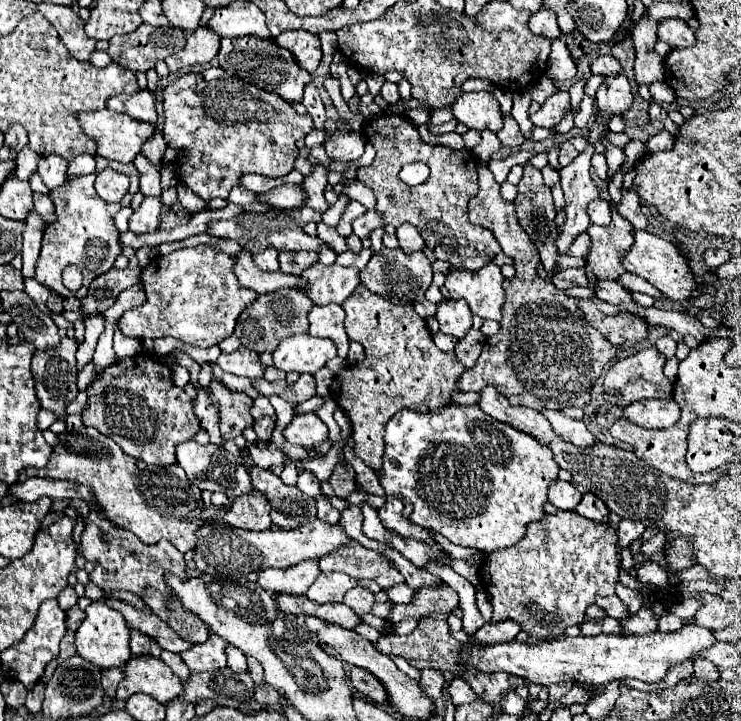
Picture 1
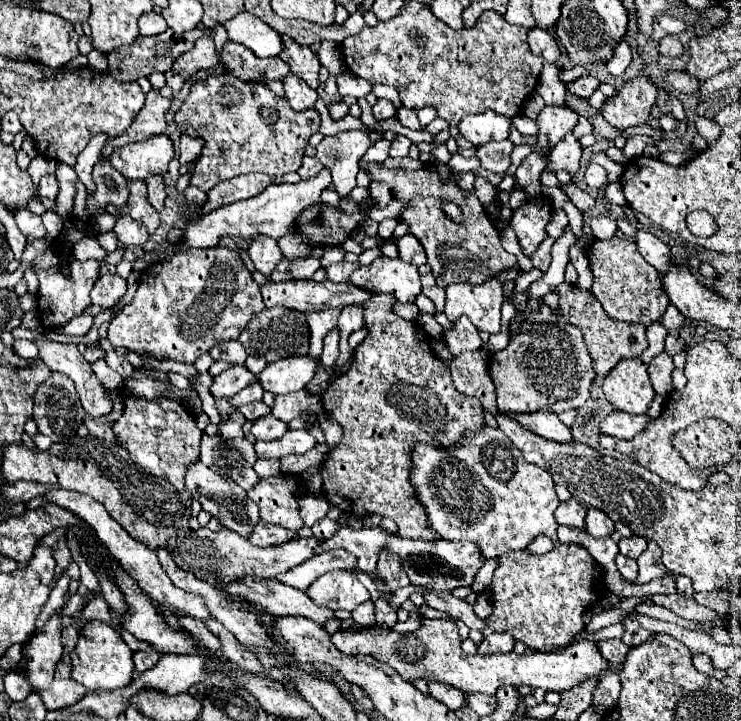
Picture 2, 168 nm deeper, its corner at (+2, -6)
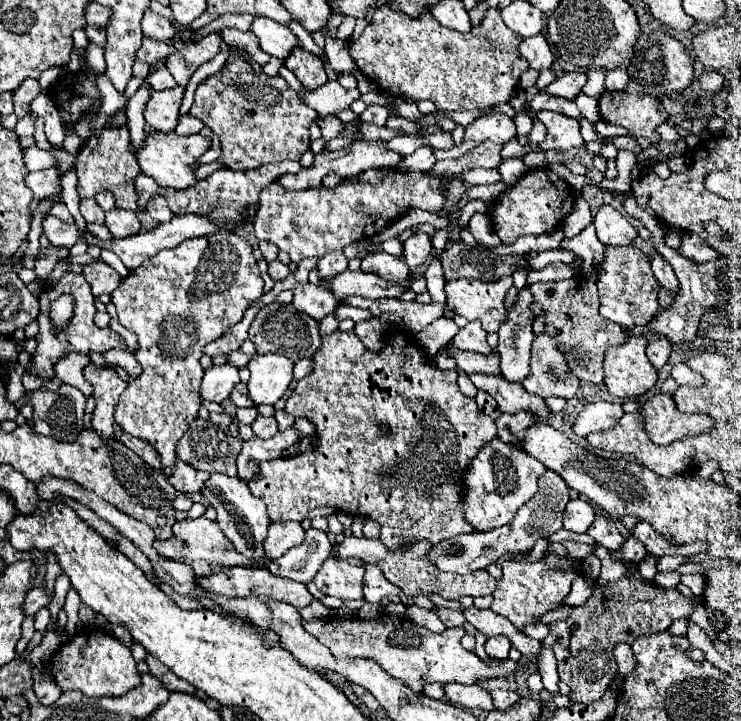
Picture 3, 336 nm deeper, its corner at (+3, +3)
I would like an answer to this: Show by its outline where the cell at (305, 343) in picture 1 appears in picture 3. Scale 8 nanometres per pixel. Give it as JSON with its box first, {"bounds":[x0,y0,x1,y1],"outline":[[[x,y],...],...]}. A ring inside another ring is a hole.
{"bounds":[247,355,293,405],"outline":[[[255,355],[247,367],[251,371],[247,395],[255,405],[275,405],[293,379],[293,361],[283,355]]]}

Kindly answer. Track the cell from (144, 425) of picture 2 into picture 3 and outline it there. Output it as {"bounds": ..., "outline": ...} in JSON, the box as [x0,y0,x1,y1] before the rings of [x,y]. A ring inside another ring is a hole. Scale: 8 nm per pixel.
{"bounds":[167,459,209,493],"outline":[[[177,459],[175,473],[171,477],[167,477],[167,479],[177,491],[193,493],[193,491],[201,491],[201,487],[205,487],[205,479],[209,479],[209,473],[207,471],[197,471],[191,465]]]}

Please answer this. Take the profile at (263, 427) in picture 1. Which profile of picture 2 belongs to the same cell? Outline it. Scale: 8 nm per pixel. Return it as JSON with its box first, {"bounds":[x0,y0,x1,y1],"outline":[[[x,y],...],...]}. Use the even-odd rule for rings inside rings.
{"bounds":[250,414,288,440],"outline":[[[268,414],[268,416],[262,416],[262,418],[254,420],[254,426],[252,426],[250,432],[254,434],[256,440],[274,440],[274,438],[280,438],[286,430],[288,430],[286,422]]]}

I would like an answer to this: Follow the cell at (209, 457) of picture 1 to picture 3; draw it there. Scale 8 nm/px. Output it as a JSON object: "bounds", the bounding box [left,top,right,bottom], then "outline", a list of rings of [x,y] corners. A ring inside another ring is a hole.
{"bounds":[201,473,269,567],"outline":[[[213,473],[201,493],[215,507],[217,523],[221,531],[225,533],[225,537],[233,543],[235,551],[249,559],[247,567],[265,567],[267,557],[263,551],[263,543],[265,543],[267,529],[269,529],[269,515],[267,515],[265,503],[257,499],[255,495],[251,495],[247,483],[243,483],[239,477],[229,477],[223,473]]]}

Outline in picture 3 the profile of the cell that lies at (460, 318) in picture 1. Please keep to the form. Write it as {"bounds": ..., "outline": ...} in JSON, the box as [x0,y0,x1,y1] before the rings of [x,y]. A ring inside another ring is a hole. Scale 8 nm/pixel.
{"bounds":[451,321,493,355],"outline":[[[477,321],[467,323],[463,329],[459,329],[459,333],[453,337],[451,343],[463,351],[477,351],[481,355],[493,353],[493,347],[489,347],[489,343],[487,343],[487,333],[483,331],[481,323],[477,323]]]}

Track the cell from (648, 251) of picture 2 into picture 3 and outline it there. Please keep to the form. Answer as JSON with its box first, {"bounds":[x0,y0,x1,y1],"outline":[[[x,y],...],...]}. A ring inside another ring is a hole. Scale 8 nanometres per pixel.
{"bounds":[651,253,679,297],"outline":[[[659,253],[651,255],[651,265],[653,265],[653,273],[655,273],[655,279],[659,281],[659,285],[675,297],[679,293],[679,281],[677,281],[671,265]]]}

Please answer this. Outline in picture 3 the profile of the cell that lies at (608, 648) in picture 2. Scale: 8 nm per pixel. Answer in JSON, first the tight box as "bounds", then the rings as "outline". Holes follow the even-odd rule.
{"bounds":[615,643,637,675],"outline":[[[619,643],[615,647],[615,659],[617,659],[621,675],[629,675],[629,671],[633,671],[633,667],[637,665],[637,659],[635,659],[635,655],[627,643]]]}

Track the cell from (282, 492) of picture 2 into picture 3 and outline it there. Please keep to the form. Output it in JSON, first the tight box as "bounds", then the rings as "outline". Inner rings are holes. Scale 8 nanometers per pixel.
{"bounds":[249,331,497,549],"outline":[[[335,331],[331,335],[323,337],[323,343],[319,347],[319,351],[313,355],[313,371],[311,375],[307,375],[305,379],[301,379],[295,387],[295,391],[291,393],[291,397],[285,403],[285,411],[291,413],[293,417],[303,417],[307,421],[311,421],[315,425],[317,431],[317,445],[315,449],[311,449],[309,453],[299,453],[295,457],[289,459],[275,459],[269,463],[261,465],[261,477],[249,483],[249,489],[255,497],[263,499],[267,505],[267,513],[271,517],[271,521],[303,521],[307,517],[307,513],[315,507],[335,507],[341,512],[346,512],[352,516],[369,517],[375,519],[381,525],[381,541],[395,549],[419,539],[427,539],[429,543],[437,545],[439,541],[451,539],[455,535],[461,533],[473,533],[477,531],[471,523],[467,523],[465,515],[463,515],[463,473],[469,469],[469,463],[473,461],[473,455],[477,455],[477,451],[489,441],[497,437],[497,427],[495,421],[489,419],[483,411],[479,411],[477,403],[469,397],[465,397],[459,387],[457,387],[457,373],[455,371],[441,371],[439,367],[429,365],[429,359],[425,355],[425,351],[415,343],[415,335],[411,335],[409,331],[393,331],[387,335],[385,345],[381,351],[367,351],[363,349],[363,343],[359,341],[359,337],[349,331]],[[385,421],[389,425],[389,433],[381,435],[379,433],[379,423]]]}

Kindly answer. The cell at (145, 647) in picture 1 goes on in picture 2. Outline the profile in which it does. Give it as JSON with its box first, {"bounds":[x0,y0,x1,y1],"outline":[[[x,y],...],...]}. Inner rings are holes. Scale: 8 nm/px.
{"bounds":[134,650,160,672],"outline":[[[138,650],[138,652],[134,652],[136,670],[144,672],[144,670],[154,668],[154,664],[158,662],[158,658],[160,658],[160,654],[156,650]]]}

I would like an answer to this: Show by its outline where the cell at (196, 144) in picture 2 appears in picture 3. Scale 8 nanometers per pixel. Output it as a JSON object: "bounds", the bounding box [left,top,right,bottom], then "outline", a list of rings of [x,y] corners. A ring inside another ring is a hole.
{"bounds":[175,115,203,135],"outline":[[[181,115],[179,123],[175,127],[177,135],[191,135],[191,133],[199,133],[203,129],[203,123],[191,115]]]}

